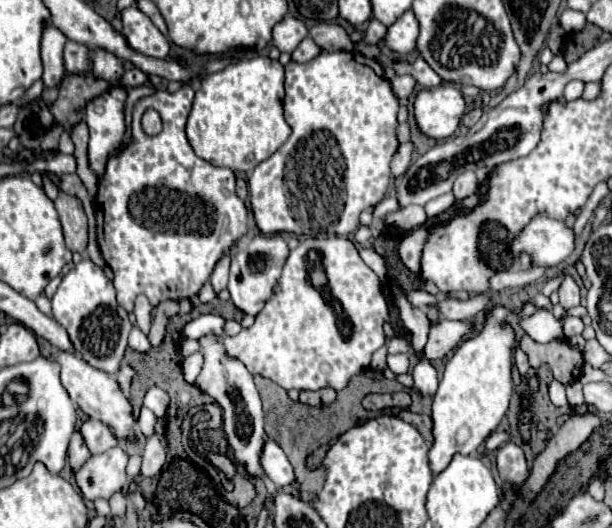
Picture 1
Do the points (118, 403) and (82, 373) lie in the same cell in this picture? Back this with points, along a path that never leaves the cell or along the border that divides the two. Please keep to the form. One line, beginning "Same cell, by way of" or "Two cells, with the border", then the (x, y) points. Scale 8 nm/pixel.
Same cell, by way of (98, 387)

